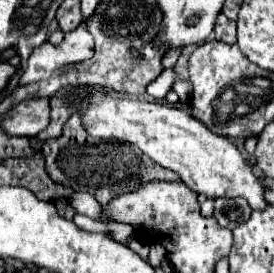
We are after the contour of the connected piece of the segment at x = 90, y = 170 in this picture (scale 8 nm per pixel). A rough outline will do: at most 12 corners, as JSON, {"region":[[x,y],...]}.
{"region":[[74,113],[42,143],[54,183],[100,205],[176,181],[138,147],[80,135]]}

